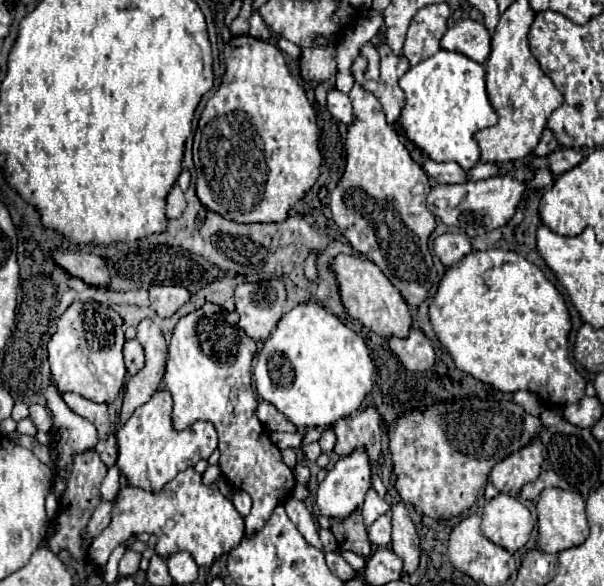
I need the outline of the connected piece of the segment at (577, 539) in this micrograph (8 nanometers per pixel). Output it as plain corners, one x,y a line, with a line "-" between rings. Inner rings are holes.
546,488
536,504
538,510
538,546
548,554
558,554
566,548
580,546
588,538
585,499
574,490

